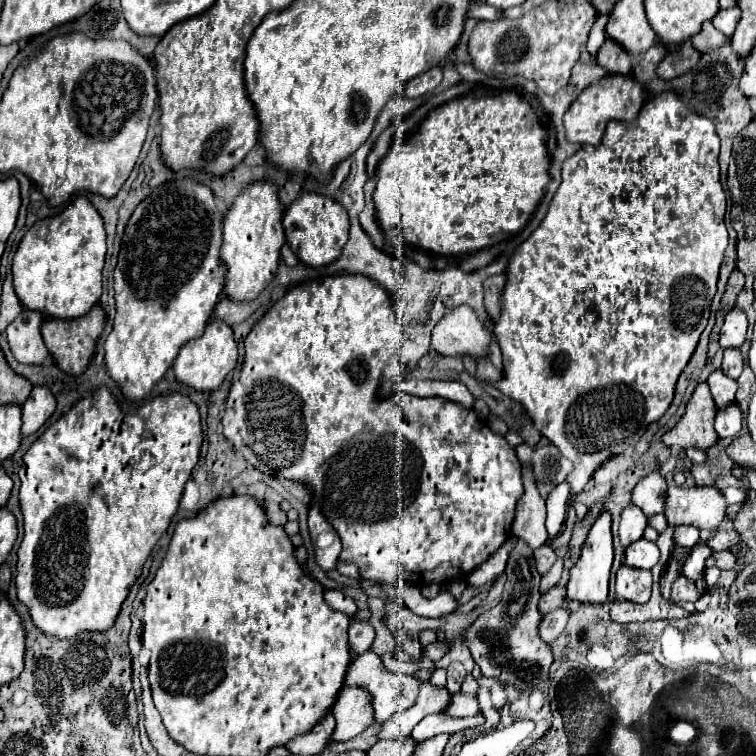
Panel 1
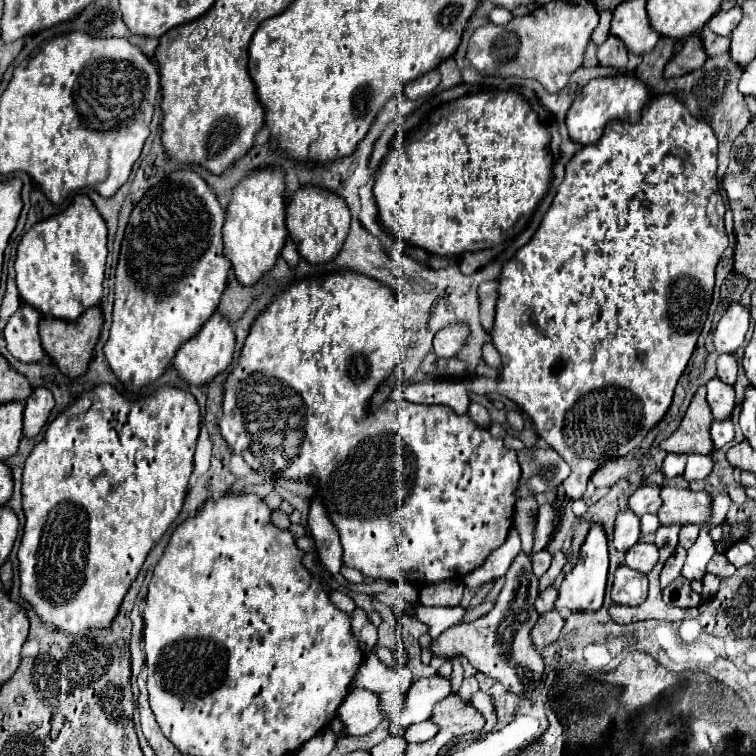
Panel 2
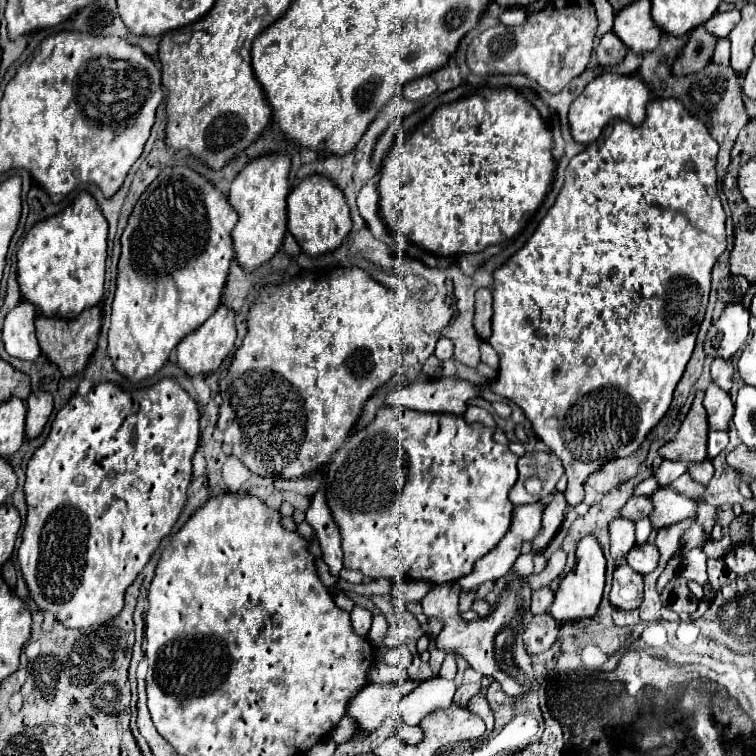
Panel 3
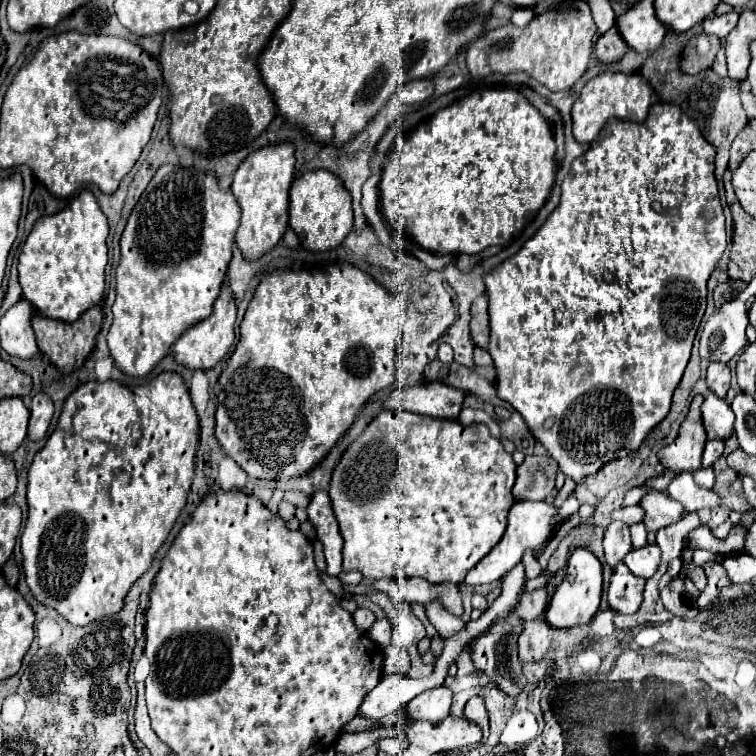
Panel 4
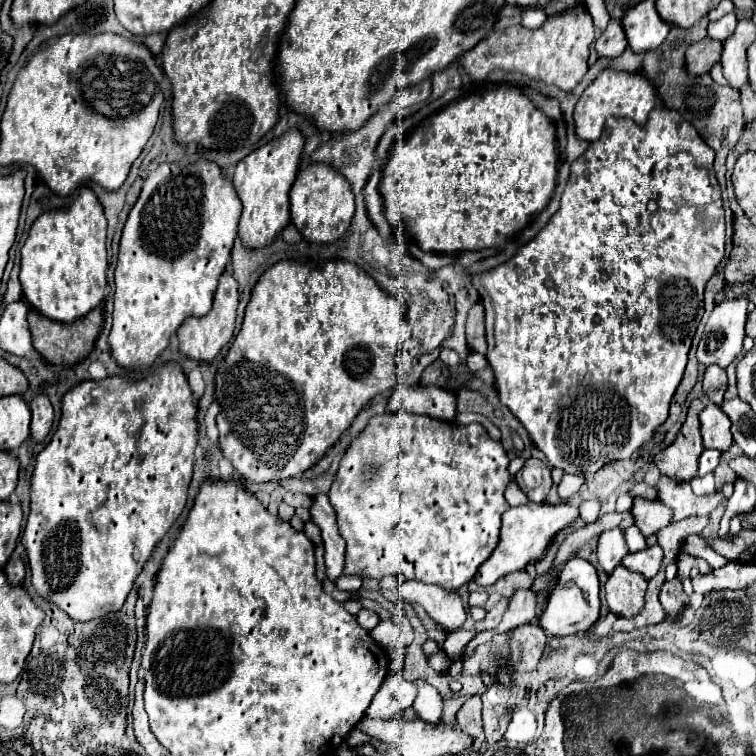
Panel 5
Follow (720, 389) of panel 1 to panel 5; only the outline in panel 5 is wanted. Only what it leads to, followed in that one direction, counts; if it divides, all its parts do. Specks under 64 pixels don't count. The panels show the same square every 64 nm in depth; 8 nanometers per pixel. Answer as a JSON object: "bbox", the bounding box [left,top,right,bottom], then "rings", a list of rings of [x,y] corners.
{"bbox":[700,402,732,454],"rings":[[[708,402],[708,406],[700,414],[700,434],[704,440],[704,448],[712,446],[712,450],[720,450],[726,454],[732,446],[730,420],[722,414],[720,406]]]}

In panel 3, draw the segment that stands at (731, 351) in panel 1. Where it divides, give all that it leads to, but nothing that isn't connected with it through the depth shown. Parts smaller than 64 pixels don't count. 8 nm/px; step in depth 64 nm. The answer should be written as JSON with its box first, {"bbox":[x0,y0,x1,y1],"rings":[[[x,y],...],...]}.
{"bbox":[710,358,734,390],"rings":[[[716,358],[710,366],[710,374],[712,374],[712,382],[716,382],[716,386],[720,386],[720,390],[730,390],[732,374],[734,374],[734,366],[730,360]]]}

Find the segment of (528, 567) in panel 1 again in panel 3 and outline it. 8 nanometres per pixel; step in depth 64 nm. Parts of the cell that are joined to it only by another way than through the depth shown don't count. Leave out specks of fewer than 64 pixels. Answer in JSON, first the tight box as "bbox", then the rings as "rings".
{"bbox":[420,580,536,696],"rings":[[[512,580],[508,584],[508,590],[502,594],[502,600],[498,602],[494,614],[490,614],[490,618],[480,618],[476,622],[464,622],[460,618],[460,612],[458,612],[460,592],[458,582],[454,582],[454,584],[434,586],[420,600],[424,614],[428,618],[436,618],[438,622],[442,622],[442,630],[436,638],[438,646],[450,654],[464,656],[468,664],[474,666],[476,672],[500,682],[502,688],[506,688],[508,696],[518,696],[528,692],[536,682],[536,676],[532,672],[532,660],[526,654],[522,644],[522,634],[532,620],[528,584],[520,580]]]}

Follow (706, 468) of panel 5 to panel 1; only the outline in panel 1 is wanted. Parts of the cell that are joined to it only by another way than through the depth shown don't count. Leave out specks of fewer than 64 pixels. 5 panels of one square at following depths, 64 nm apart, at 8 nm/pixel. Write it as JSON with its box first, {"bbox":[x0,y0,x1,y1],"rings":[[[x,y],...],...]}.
{"bbox":[714,404,744,440],"rings":[[[732,404],[726,410],[722,410],[722,412],[716,414],[714,428],[716,428],[716,434],[718,434],[720,440],[738,434],[742,430],[742,426],[744,426],[744,420],[742,420],[740,408],[736,404]]]}

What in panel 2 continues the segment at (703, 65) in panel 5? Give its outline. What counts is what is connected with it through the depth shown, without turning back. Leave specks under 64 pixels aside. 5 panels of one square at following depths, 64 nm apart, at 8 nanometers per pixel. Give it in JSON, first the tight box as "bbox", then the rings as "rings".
{"bbox":[666,34,708,78],"rings":[[[692,34],[692,36],[686,38],[682,50],[676,52],[674,58],[668,62],[668,66],[666,66],[666,78],[684,76],[684,74],[696,70],[698,66],[702,66],[706,60],[708,60],[708,54],[704,50],[702,36],[700,34]]]}

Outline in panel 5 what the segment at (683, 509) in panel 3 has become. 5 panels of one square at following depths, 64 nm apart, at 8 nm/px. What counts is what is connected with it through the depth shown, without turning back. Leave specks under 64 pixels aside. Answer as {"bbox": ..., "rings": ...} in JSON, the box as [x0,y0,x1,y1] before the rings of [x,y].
{"bbox":[630,498,672,538],"rings":[[[636,498],[630,508],[630,514],[634,518],[634,526],[640,528],[644,538],[648,538],[650,534],[656,534],[658,530],[668,526],[668,522],[672,520],[672,510],[668,510],[658,500]]]}

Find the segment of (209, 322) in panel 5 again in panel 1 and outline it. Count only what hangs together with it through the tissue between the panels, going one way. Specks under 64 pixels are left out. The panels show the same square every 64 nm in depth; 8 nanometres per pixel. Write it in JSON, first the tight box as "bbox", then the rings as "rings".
{"bbox":[172,320,238,392],"rings":[[[212,320],[200,338],[186,342],[186,346],[176,356],[172,368],[174,368],[176,378],[182,384],[186,384],[194,390],[208,390],[210,392],[222,384],[226,374],[236,366],[236,360],[238,360],[238,346],[234,342],[232,328],[224,326],[224,322],[220,322],[220,320]]]}

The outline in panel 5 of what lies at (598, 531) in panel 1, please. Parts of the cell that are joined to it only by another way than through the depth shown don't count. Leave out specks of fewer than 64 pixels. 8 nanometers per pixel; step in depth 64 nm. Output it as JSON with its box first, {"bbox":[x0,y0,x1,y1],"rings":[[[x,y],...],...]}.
{"bbox":[538,558,600,638],"rings":[[[582,558],[568,560],[558,574],[558,582],[548,596],[548,604],[544,612],[538,616],[538,626],[542,626],[542,630],[558,638],[580,634],[580,632],[590,632],[592,626],[598,622],[598,612],[600,612],[598,594],[600,594],[600,588],[598,588],[596,568]]]}

